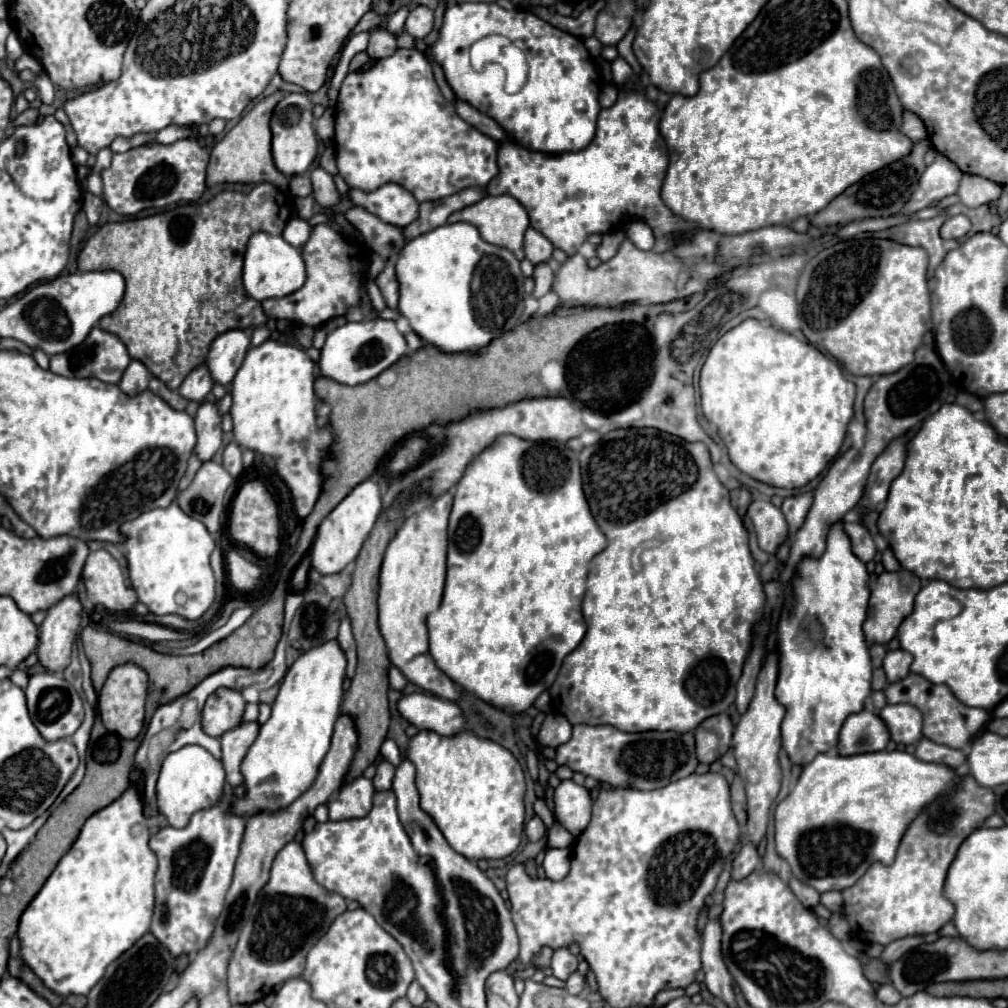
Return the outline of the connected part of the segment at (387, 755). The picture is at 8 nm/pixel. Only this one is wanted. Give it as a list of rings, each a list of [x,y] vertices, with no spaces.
[[[386,739],[386,741],[382,743],[380,755],[382,755],[388,763],[392,763],[394,767],[398,767],[398,765],[400,765],[400,761],[402,761],[402,755],[400,755],[400,751],[398,751],[396,743],[394,743],[394,741],[390,741],[390,739]]]

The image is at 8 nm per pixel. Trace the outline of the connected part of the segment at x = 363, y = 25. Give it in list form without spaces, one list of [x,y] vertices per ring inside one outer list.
[[[368,11],[368,13],[366,13],[362,19],[360,19],[360,23],[354,27],[354,31],[352,31],[350,35],[354,35],[354,33],[360,33],[360,31],[372,31],[372,29],[380,27],[380,23],[382,23],[380,15],[376,15],[374,11]]]

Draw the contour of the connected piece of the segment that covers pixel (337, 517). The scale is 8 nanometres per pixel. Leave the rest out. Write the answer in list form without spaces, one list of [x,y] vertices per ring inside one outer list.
[[[368,479],[356,485],[340,503],[338,507],[320,523],[316,541],[310,549],[310,563],[320,575],[332,575],[340,573],[346,565],[354,563],[358,557],[364,541],[370,537],[370,531],[374,529],[374,523],[382,511],[382,501],[380,501],[380,489],[378,485]]]

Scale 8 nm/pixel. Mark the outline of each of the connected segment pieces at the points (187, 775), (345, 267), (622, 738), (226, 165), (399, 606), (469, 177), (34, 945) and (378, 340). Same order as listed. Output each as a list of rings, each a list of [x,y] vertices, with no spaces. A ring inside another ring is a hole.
[[[186,745],[174,753],[168,753],[162,763],[160,777],[156,783],[158,811],[166,815],[172,827],[182,827],[186,825],[186,821],[190,821],[192,813],[214,807],[224,795],[224,785],[226,785],[226,777],[222,763],[214,759],[204,747]]]
[[[320,223],[320,225],[312,227],[310,239],[302,247],[302,259],[306,263],[306,283],[298,291],[286,295],[286,297],[262,301],[264,313],[272,319],[288,319],[288,321],[310,325],[310,327],[318,327],[332,317],[344,315],[348,307],[354,307],[360,303],[360,293],[362,293],[362,285],[364,285],[364,265],[362,265],[362,257],[356,253],[358,251],[338,231],[334,231],[328,223]]]
[[[574,725],[570,741],[556,749],[556,763],[568,765],[572,771],[590,775],[596,781],[610,783],[612,787],[634,787],[648,791],[688,777],[694,773],[698,759],[692,731],[624,733],[612,725]]]
[[[274,93],[254,105],[252,111],[248,111],[228,133],[222,141],[218,141],[210,153],[210,163],[206,169],[206,185],[220,185],[220,183],[272,183],[280,191],[288,189],[290,179],[284,173],[278,173],[272,151],[270,151],[270,117],[272,109],[280,101],[280,93]]]
[[[444,493],[434,499],[430,507],[414,511],[408,515],[392,537],[382,569],[380,569],[380,589],[378,589],[378,625],[388,647],[388,657],[404,677],[444,699],[458,699],[460,691],[454,683],[434,665],[428,651],[428,627],[426,617],[430,611],[438,609],[442,601],[442,589],[446,579],[446,559],[448,548],[448,515],[452,509],[452,493]]]
[[[398,49],[368,69],[346,75],[334,109],[334,145],[338,173],[348,187],[376,191],[386,183],[398,183],[420,203],[444,199],[468,187],[486,187],[498,175],[498,143],[458,117],[454,105],[442,97],[426,55],[418,49]]]
[[[134,787],[94,813],[82,827],[76,843],[60,859],[44,887],[30,901],[20,917],[18,939],[22,961],[42,979],[42,983],[56,995],[88,995],[88,991],[104,977],[106,967],[130,949],[150,929],[154,909],[154,875],[156,857],[148,847],[148,825],[142,813],[142,801]]]
[[[368,319],[360,323],[344,323],[342,327],[334,329],[328,337],[324,347],[320,349],[320,373],[324,377],[330,377],[338,383],[346,385],[360,385],[376,375],[380,375],[384,369],[388,369],[392,363],[396,363],[400,357],[408,353],[404,335],[396,329],[394,321],[386,319]]]

